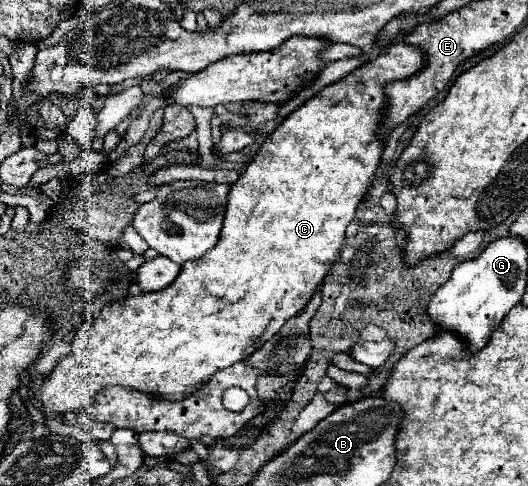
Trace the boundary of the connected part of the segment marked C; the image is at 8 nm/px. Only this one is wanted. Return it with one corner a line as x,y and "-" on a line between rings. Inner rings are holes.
404,41
392,43
374,61
360,65
292,111
260,145
246,171
232,185
218,245
202,259
186,261
174,283
166,289
128,295
120,299
118,305
110,303
88,329
78,329
70,355
56,363
46,383
36,391
44,413
62,415
88,407
92,397
108,385
124,385
166,401
182,401
208,383
220,369
252,355
260,345
270,341
290,317
300,315
336,263
346,239
346,227
356,217
356,209
382,159
384,141
376,133
386,105
384,87
390,81
412,77
412,73
424,69
424,63
426,57
420,47

